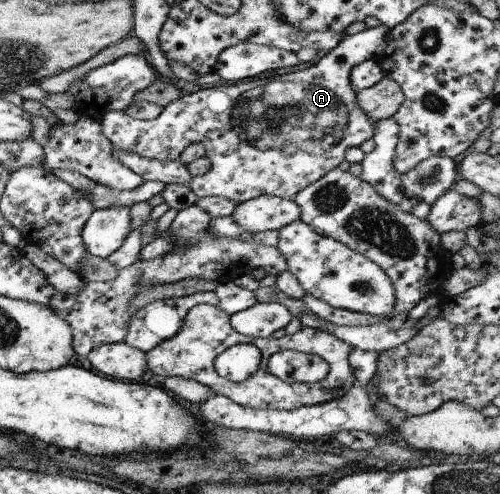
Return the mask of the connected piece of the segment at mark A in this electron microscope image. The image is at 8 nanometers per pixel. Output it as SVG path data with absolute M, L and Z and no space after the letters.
M382 24L355 35L344 36L333 51L307 69L278 76L258 76L233 85L221 82L211 88L201 88L168 103L161 115L151 121L133 119L123 111L109 111L100 119L103 133L112 143L113 150L129 150L129 153L138 153L146 158L179 160L189 145L203 145L212 168L207 175L192 181L191 188L198 198L224 197L240 204L267 194L289 200L337 168L345 159L347 149L359 148L363 142L373 139L377 121L367 117L357 105L357 93L351 85L351 70L368 59L378 59L382 50L386 49L388 35L390 28Z

